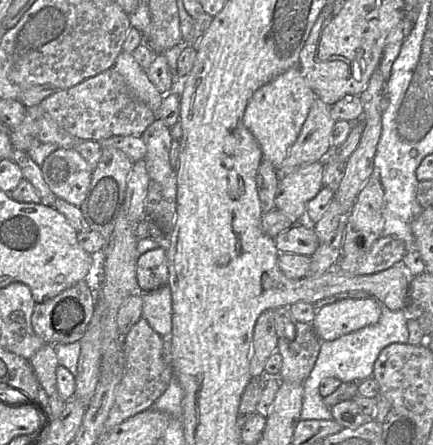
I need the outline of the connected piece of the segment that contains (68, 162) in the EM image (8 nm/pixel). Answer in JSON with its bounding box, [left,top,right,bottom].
[41,148,93,207]

